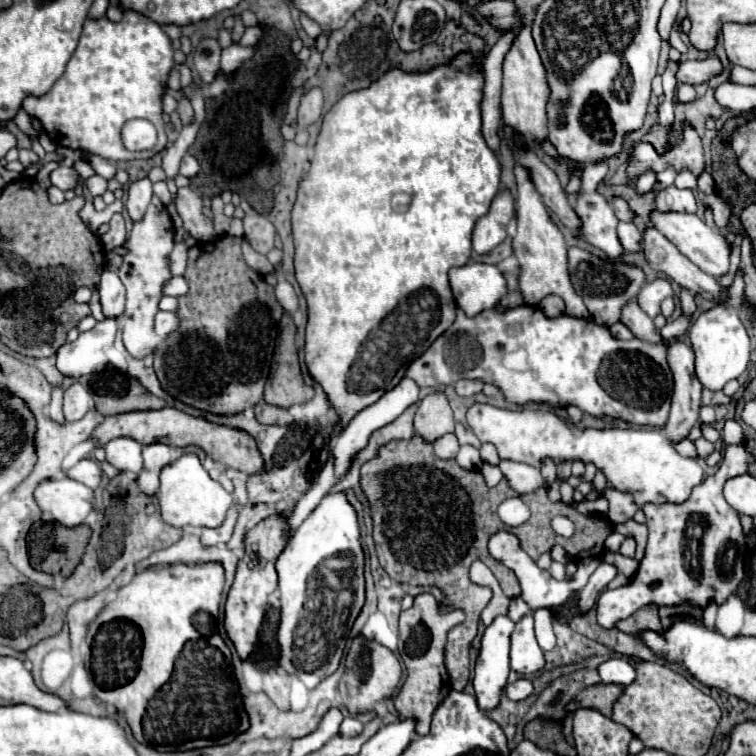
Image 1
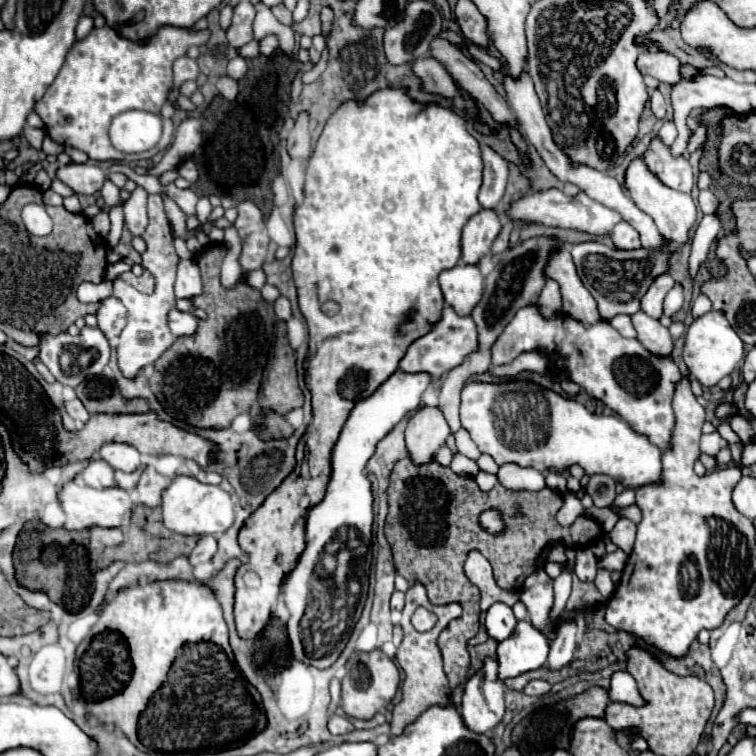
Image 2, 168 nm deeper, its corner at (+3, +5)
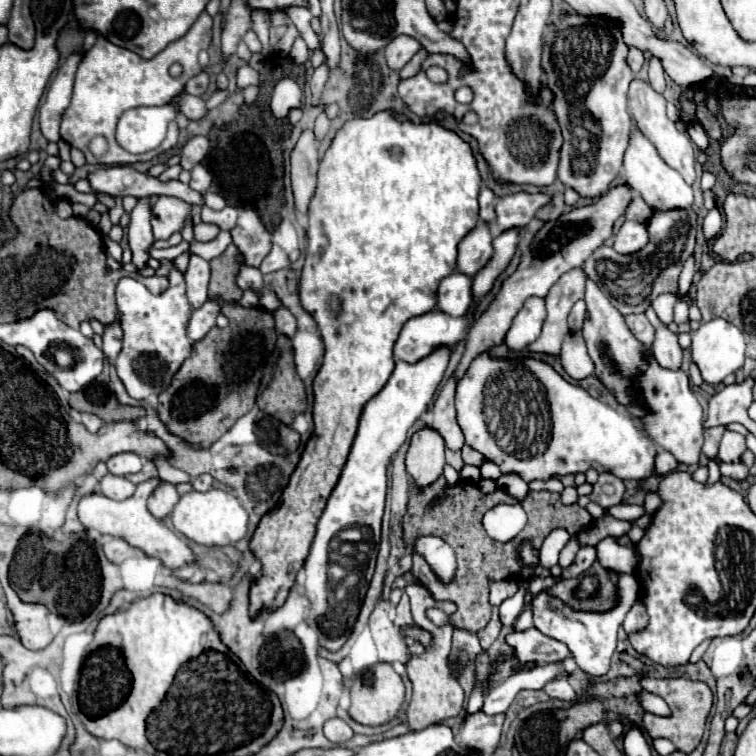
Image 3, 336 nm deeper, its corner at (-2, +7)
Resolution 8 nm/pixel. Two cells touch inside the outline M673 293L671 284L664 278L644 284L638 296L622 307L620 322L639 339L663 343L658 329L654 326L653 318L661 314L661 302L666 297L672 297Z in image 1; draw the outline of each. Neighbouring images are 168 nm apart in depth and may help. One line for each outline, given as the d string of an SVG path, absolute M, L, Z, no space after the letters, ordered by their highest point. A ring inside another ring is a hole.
M660 278L654 279L654 282L644 284L640 289L640 293L635 298L638 300L639 307L643 309L644 313L654 318L661 314L661 302L666 297L672 297L673 293L671 284L664 278Z
M635 297L626 303L626 306L622 307L620 322L626 325L633 332L633 335L639 339L653 343L663 343L658 329L654 326L653 318L644 313Z

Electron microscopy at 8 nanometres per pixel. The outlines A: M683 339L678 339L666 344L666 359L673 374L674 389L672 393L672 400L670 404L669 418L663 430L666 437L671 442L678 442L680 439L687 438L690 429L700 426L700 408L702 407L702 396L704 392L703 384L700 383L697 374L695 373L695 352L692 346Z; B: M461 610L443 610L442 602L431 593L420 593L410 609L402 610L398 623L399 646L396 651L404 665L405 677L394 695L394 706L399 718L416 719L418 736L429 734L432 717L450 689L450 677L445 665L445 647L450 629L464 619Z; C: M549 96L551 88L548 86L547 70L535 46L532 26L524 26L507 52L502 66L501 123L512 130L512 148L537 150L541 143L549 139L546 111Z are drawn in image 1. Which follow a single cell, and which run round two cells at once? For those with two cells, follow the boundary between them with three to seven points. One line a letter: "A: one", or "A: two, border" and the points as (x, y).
A: one
B: one
C: one

